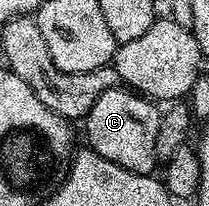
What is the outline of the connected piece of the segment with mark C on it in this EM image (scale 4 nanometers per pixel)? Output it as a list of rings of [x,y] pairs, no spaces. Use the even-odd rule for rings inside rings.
[[[123,86],[110,88],[105,90],[105,94],[101,94],[101,98],[97,98],[97,102],[93,102],[85,118],[86,143],[94,152],[101,154],[101,158],[109,158],[109,162],[117,162],[117,166],[125,166],[125,170],[150,176],[160,163],[157,154],[157,126],[160,115],[160,109],[138,92]]]

